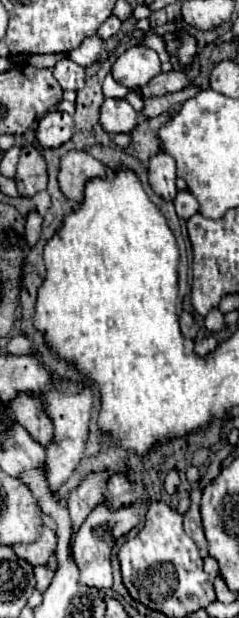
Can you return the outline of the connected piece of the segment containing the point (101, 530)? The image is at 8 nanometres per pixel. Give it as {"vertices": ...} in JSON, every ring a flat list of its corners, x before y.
{"vertices":[[106,505,94,507,94,511,88,515,88,519,78,529,76,539,72,543,74,561,78,561,78,571,80,571,80,581,78,581,80,585,86,585,92,589,104,589,104,591,108,591,112,587,112,569,110,569,112,545,116,543,118,537,126,535,136,525,138,525,138,517,136,517,134,505,124,507,116,513,110,513,106,509]]}

